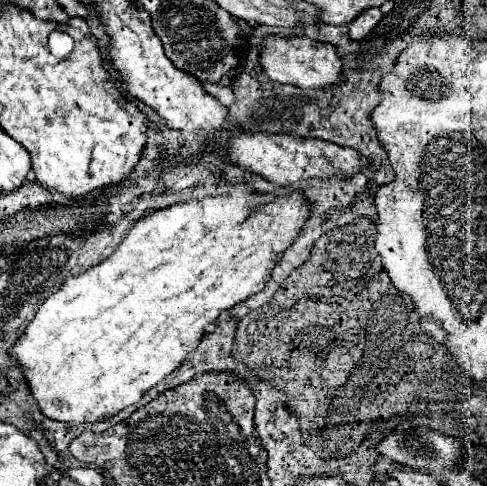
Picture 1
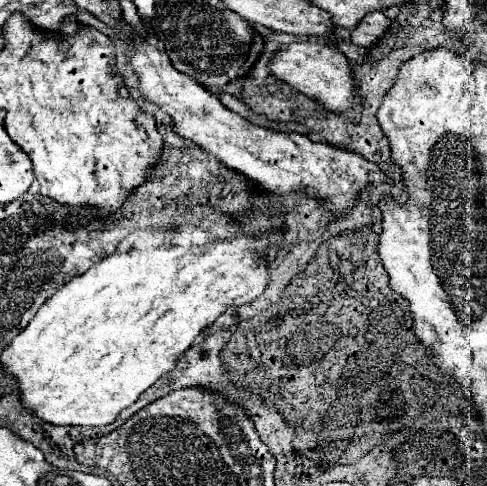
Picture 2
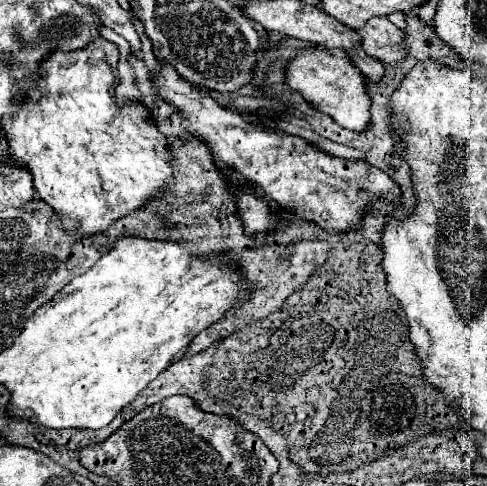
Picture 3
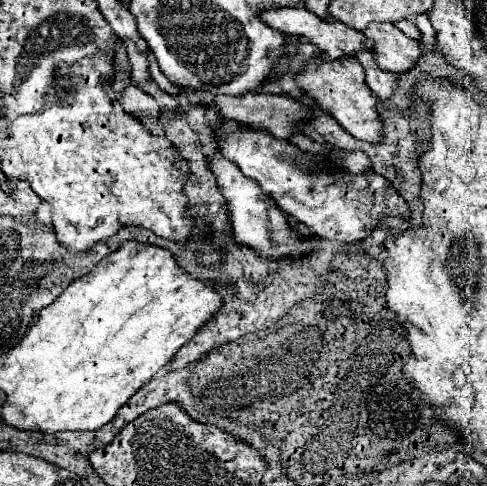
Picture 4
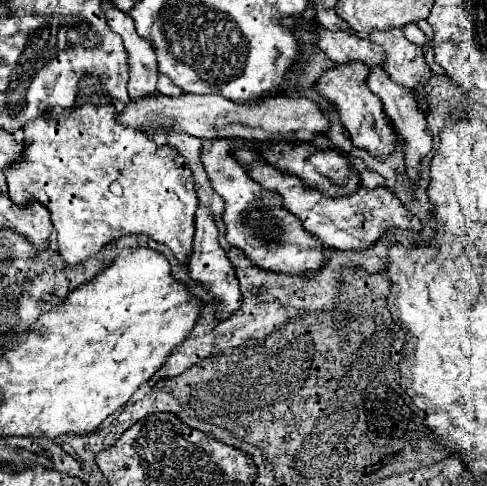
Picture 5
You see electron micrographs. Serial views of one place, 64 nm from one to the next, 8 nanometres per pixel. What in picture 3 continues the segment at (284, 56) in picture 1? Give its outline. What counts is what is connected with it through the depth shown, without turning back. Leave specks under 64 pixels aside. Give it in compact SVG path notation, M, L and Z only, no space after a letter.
M302 48L296 50L296 56L286 62L284 68L286 82L290 88L298 90L314 108L318 108L324 114L330 114L340 126L364 132L368 126L368 108L370 98L364 90L364 76L362 72L350 62L348 54L344 50L328 52L326 48Z

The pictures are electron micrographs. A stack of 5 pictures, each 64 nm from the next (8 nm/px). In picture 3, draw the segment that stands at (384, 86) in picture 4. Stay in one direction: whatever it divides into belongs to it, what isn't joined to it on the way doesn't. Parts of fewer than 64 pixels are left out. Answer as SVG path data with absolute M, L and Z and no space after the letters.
M352 48L352 52L348 52L350 60L358 64L358 68L362 70L362 74L370 80L370 82L378 82L382 78L382 72L384 72L384 66L382 62L378 62L376 58L372 56L366 56L360 52L360 48Z

